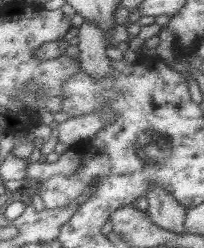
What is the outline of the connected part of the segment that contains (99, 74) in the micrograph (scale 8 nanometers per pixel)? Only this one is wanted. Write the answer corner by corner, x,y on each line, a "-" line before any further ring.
89,21
83,22
79,27
78,37
80,50
78,61
83,72
90,74
95,81
101,81
110,71
111,59
107,57
107,44
105,33

